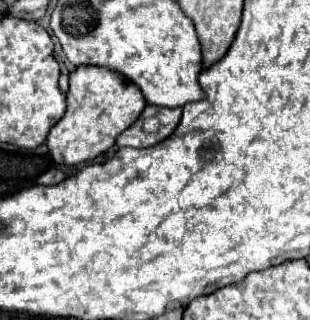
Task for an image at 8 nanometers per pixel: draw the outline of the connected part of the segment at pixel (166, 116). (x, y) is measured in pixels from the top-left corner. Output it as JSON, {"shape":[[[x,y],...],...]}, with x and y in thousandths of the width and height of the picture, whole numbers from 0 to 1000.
{"shape":[[[474,331],[455,369],[377,431],[377,456],[429,456],[429,463],[494,456],[532,438],[571,400],[577,375],[584,375],[584,338]]]}

